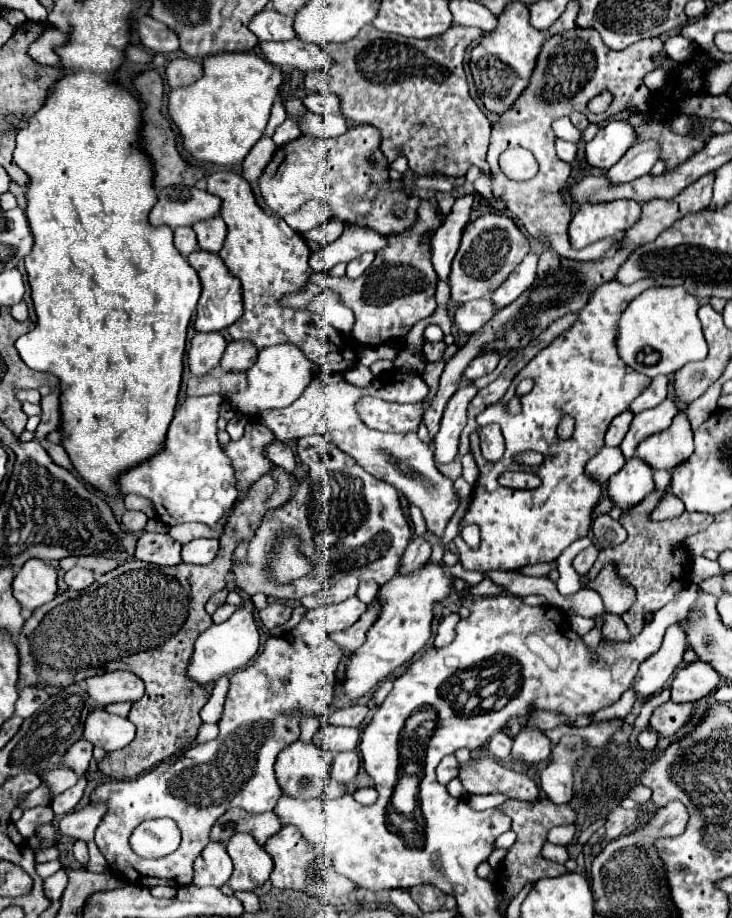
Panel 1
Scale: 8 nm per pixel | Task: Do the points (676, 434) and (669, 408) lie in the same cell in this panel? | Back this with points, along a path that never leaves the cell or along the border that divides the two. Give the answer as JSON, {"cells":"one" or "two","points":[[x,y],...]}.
{"cells":"two","points":[[635,455],[636,448],[642,440],[656,432],[669,428],[676,414],[679,414],[682,410]]}

